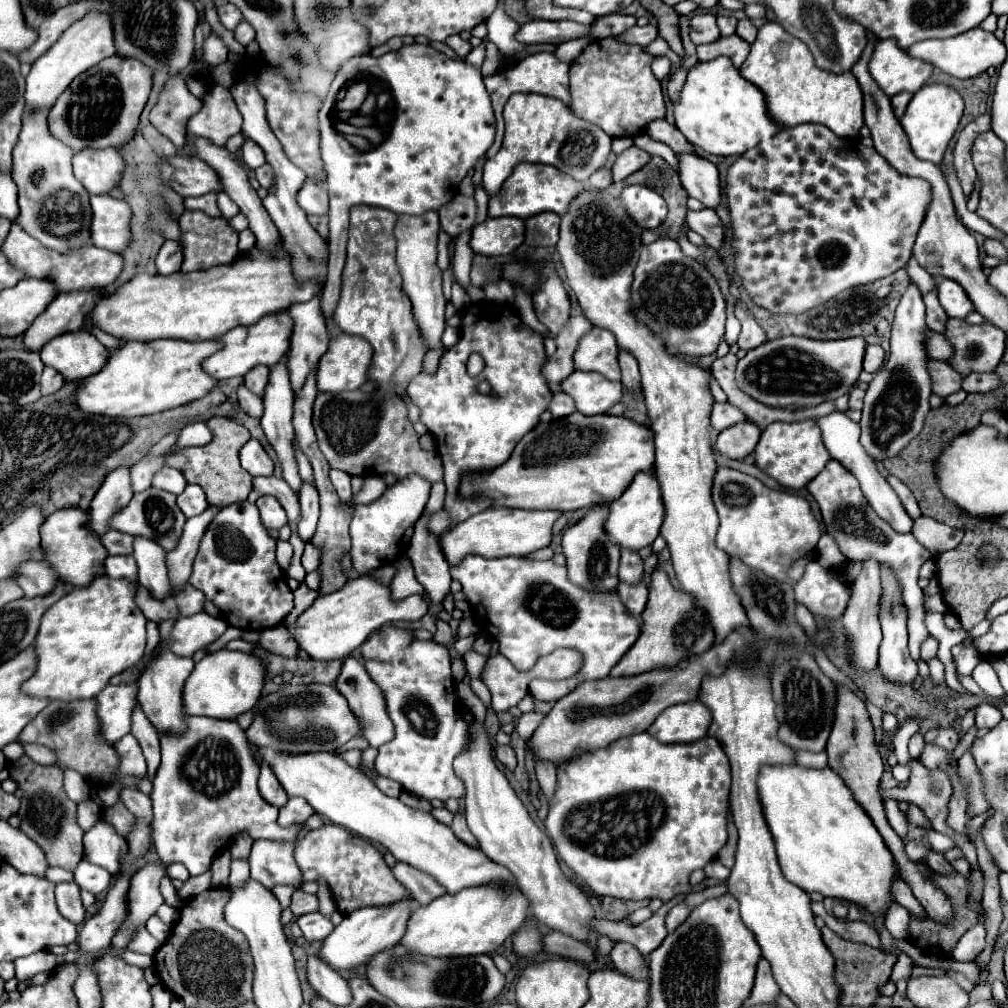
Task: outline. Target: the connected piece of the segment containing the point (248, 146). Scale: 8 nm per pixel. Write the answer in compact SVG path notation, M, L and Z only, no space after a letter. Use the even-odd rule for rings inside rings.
M247 139L247 141L243 143L243 161L245 161L247 167L251 167L251 169L257 169L257 167L261 167L261 165L265 163L263 149L261 149L255 141L251 141L251 139Z

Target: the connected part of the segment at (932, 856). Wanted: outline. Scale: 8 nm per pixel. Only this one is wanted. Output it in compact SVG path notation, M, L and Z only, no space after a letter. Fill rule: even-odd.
M929 851L927 853L927 857L923 859L933 871L937 871L937 873L941 873L941 875L947 875L947 873L951 873L953 871L953 867L945 861L945 857L943 857L943 853L937 853L937 851Z

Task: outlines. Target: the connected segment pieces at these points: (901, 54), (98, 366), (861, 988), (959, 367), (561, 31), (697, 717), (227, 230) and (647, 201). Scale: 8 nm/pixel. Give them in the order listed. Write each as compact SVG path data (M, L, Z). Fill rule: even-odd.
M893 39L877 41L875 47L873 47L873 55L869 59L869 73L877 81L877 85L883 89L883 93L887 97L893 97L893 95L903 93L903 91L915 95L927 83L931 71L933 71L933 67L929 63L923 63L921 59L911 59L905 51L895 47Z
M85 329L63 333L47 341L39 357L47 367L57 369L65 381L87 379L99 373L107 361L109 351Z
M823 927L821 929L823 933L823 941L825 945L829 947L831 955L835 957L837 961L837 973L835 973L835 979L841 987L845 989L855 989L855 995L843 995L841 999L841 1005L859 1005L859 1007L871 1007L879 993L877 989L889 981L891 977L891 969L897 961L897 955L895 953L883 953L881 949L873 949L869 945L863 945L863 943L853 943L853 941L845 941L841 939L839 935L835 935L829 927Z
M947 319L945 323L945 333L943 333L951 347L953 347L953 355L947 361L961 377L967 377L969 373L985 373L985 371L995 371L995 367L999 365L1001 357L1003 357L1003 349L1005 349L1005 333L991 325L991 323L983 323L983 325L971 325L967 321L961 319Z
M529 21L521 25L517 39L523 43L565 43L571 39L587 37L591 25L581 25L575 21Z
M697 699L667 707L647 729L661 743L693 743L707 735L711 711Z
M185 209L185 213L179 217L179 225L181 225L179 243L183 247L183 265L181 265L183 273L203 271L203 269L209 269L213 265L231 263L237 257L239 233L223 217L209 217L203 211Z
M629 185L619 195L621 205L625 207L627 215L641 227L641 229L657 229L665 215L667 205L661 195L645 185Z

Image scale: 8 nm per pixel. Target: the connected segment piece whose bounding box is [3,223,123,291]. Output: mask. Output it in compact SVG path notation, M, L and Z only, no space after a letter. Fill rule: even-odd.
M17 223L11 225L9 239L3 245L3 253L7 255L11 265L25 271L27 277L51 279L57 285L59 291L77 291L77 289L87 289L87 287L107 287L123 271L123 257L119 253L99 249L93 243L87 243L87 245L79 247L77 251L57 253L53 249L43 247L35 237L25 233Z

